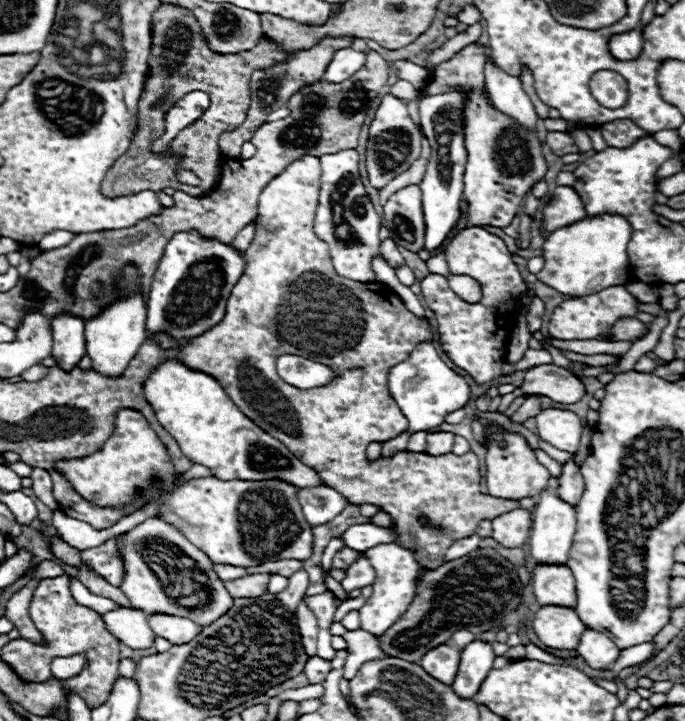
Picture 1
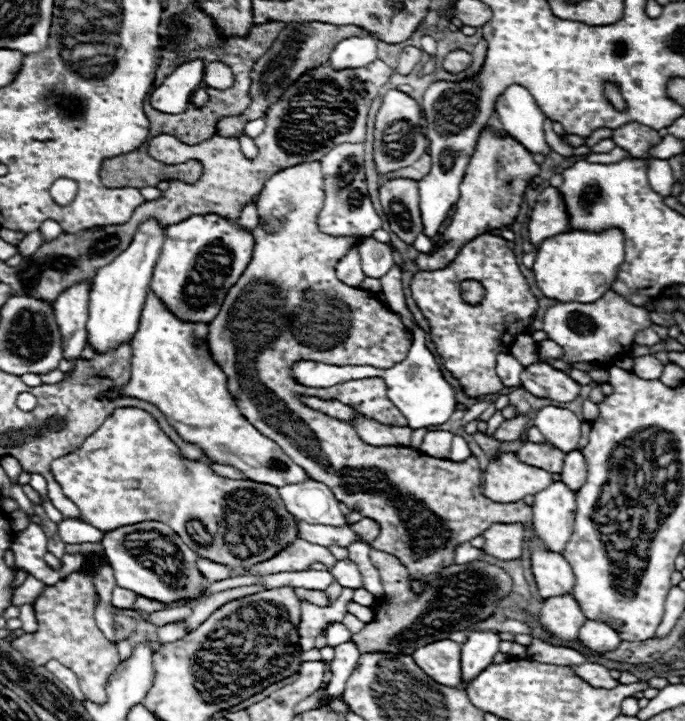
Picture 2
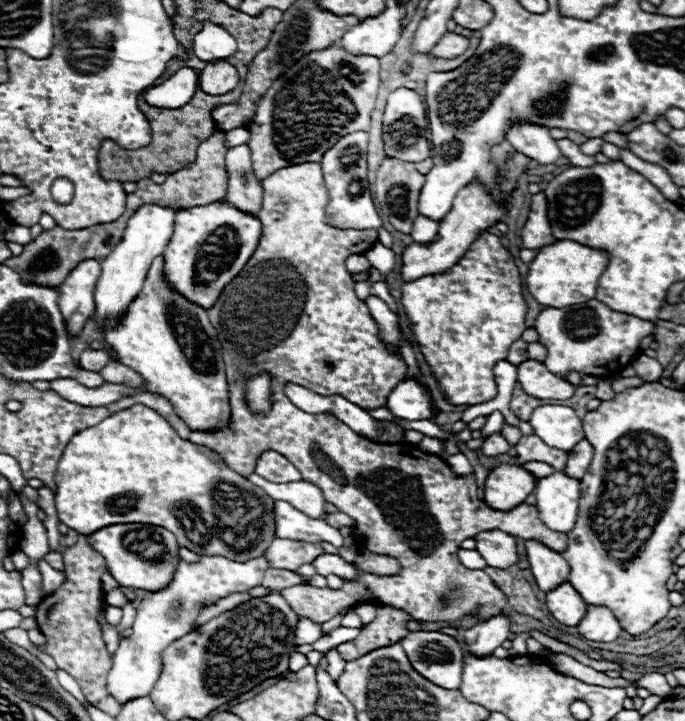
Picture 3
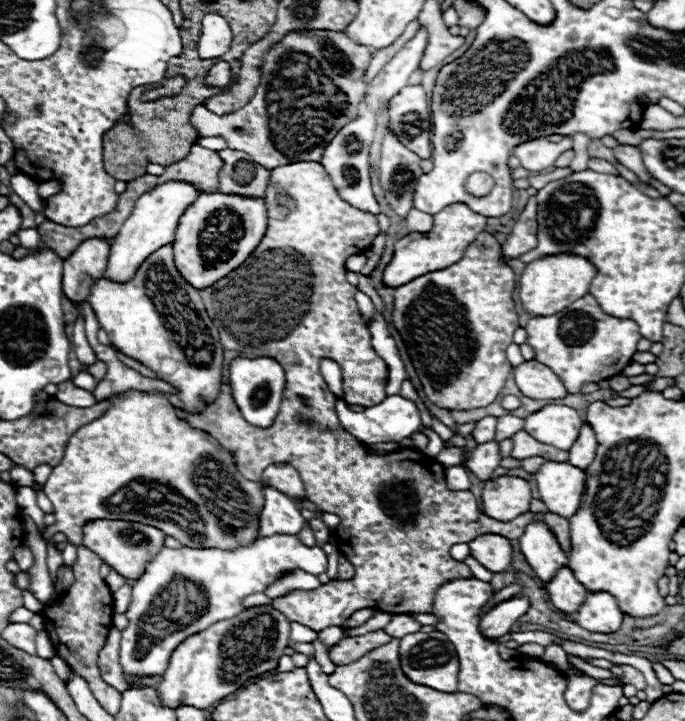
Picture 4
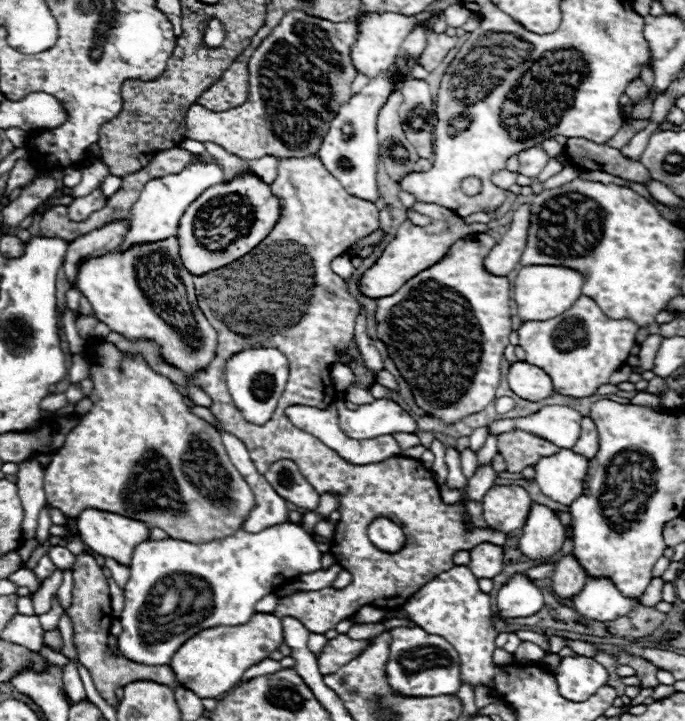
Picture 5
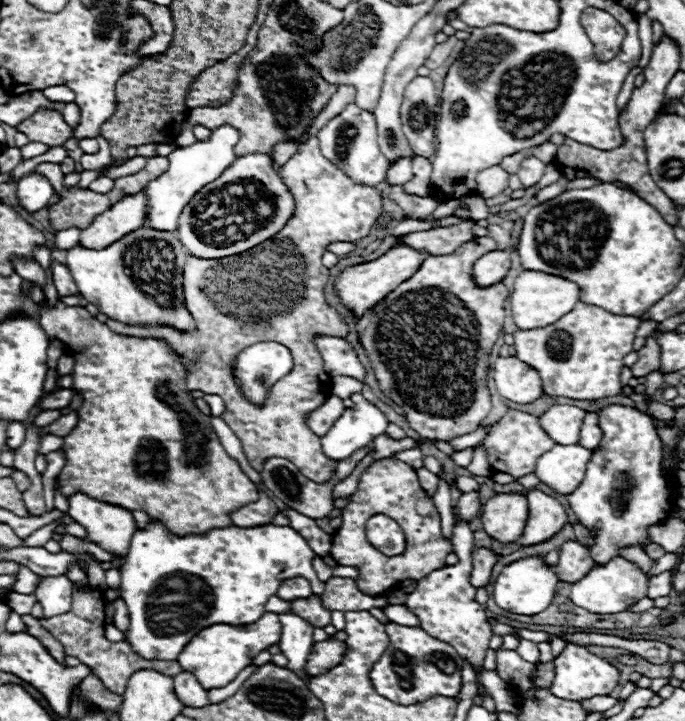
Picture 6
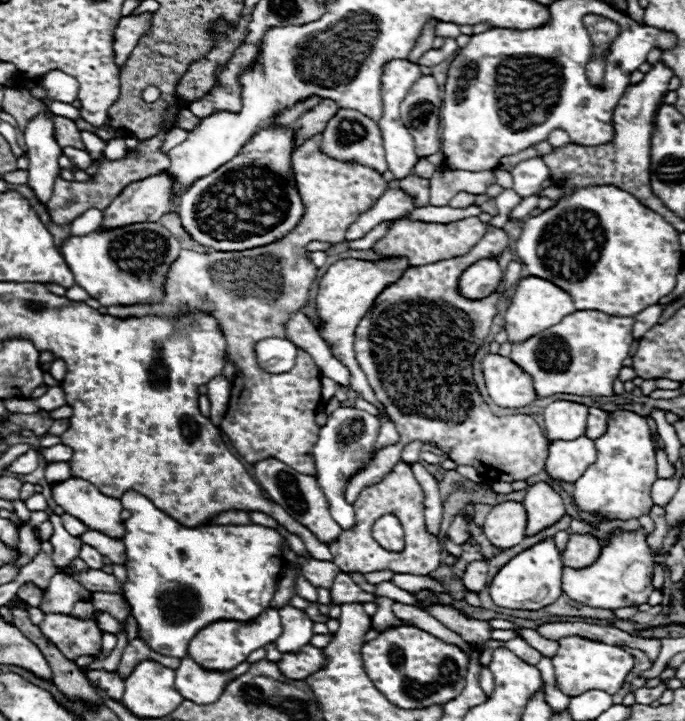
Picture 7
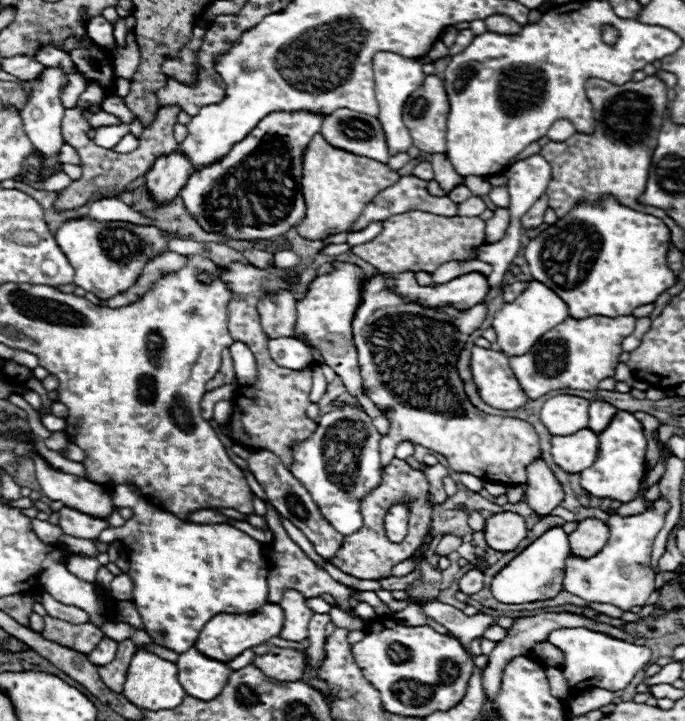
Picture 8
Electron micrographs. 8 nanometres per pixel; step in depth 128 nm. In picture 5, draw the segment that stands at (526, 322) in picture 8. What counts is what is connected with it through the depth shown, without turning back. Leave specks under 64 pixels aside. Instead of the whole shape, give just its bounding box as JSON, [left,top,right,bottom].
[514,266,584,320]

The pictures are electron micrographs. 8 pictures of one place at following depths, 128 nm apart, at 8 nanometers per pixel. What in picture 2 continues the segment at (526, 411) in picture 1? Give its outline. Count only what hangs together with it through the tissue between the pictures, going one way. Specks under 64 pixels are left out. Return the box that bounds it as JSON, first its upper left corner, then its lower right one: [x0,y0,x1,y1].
[494,414,528,440]

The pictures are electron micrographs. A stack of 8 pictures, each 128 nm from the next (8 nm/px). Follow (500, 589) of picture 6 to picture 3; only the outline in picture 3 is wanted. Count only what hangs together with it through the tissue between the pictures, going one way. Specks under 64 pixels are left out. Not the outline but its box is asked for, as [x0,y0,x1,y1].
[462,616,510,656]

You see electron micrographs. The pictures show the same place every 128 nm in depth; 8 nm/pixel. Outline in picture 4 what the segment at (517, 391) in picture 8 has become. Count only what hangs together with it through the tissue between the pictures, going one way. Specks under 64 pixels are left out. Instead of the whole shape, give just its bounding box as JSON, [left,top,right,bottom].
[514,360,568,400]

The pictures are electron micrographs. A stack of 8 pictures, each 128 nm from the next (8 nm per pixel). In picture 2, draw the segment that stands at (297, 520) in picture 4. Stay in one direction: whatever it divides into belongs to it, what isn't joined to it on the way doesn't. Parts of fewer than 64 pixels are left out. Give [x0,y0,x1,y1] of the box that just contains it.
[300,522,360,546]

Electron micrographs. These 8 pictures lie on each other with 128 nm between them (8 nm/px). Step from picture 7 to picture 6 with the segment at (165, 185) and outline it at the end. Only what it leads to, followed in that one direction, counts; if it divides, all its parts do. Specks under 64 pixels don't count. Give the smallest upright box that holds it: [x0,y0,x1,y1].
[78,194,146,250]

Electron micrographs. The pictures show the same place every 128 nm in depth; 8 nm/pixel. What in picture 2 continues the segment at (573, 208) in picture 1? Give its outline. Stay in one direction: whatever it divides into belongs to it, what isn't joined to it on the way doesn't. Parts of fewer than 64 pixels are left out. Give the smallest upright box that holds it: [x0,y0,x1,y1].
[528,186,570,244]

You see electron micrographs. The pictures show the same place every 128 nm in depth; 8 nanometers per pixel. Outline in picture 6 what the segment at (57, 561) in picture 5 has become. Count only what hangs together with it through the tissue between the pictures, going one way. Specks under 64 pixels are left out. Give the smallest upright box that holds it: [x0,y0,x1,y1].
[66,563,88,587]

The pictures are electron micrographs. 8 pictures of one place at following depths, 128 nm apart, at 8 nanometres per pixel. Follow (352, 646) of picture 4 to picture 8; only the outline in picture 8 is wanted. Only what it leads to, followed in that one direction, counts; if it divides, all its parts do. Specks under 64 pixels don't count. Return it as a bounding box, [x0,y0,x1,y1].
[256,646,306,682]

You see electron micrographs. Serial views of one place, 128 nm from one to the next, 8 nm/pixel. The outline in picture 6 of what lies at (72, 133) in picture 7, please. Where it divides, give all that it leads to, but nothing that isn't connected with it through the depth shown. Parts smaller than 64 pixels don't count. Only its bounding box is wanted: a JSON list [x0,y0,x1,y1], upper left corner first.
[18,110,72,146]

